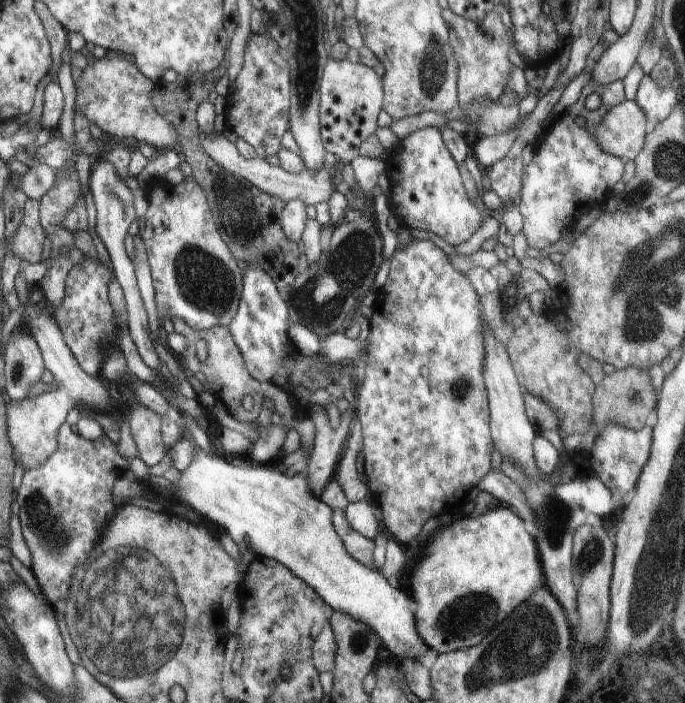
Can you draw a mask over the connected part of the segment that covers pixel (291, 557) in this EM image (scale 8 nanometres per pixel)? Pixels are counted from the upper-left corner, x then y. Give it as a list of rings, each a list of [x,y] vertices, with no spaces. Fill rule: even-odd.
[[[197,446],[193,464],[173,488],[177,500],[223,526],[241,554],[251,548],[255,556],[279,560],[305,580],[327,602],[329,610],[343,610],[367,622],[381,636],[393,658],[417,660],[417,654],[429,650],[417,634],[411,594],[403,588],[393,588],[381,572],[359,564],[347,554],[343,540],[333,528],[333,508],[313,494],[309,476],[291,474],[287,478],[255,464],[237,468]]]

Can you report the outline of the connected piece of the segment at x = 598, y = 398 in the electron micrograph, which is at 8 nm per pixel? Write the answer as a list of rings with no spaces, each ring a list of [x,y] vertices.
[[[629,366],[623,370],[615,368],[615,372],[607,374],[597,384],[593,394],[593,422],[597,426],[597,432],[601,432],[601,428],[605,428],[607,424],[623,424],[625,428],[631,428],[631,430],[645,428],[645,420],[649,412],[657,406],[651,378],[647,372],[649,370],[643,370],[639,366]]]

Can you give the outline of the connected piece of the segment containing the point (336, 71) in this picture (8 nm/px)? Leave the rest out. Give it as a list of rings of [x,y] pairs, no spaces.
[[[329,58],[323,66],[321,82],[319,82],[319,122],[321,122],[321,138],[327,154],[335,154],[341,162],[351,162],[359,156],[359,144],[373,136],[377,128],[377,114],[383,110],[385,90],[383,80],[375,74],[373,68],[365,64],[353,64],[349,60],[333,60]]]

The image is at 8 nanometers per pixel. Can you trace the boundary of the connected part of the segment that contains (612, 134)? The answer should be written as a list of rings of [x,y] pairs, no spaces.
[[[625,100],[605,112],[593,130],[593,140],[607,156],[627,162],[641,152],[649,130],[651,126],[643,108],[635,100]]]

